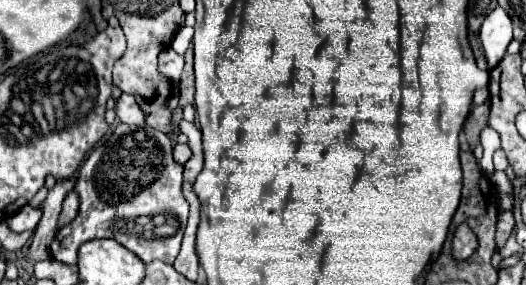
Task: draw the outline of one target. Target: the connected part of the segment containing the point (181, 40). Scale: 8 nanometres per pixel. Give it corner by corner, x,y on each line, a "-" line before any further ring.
182,26
182,28
178,30
174,42
172,42
172,48
174,48
178,54
184,56
184,52
186,52
186,48
188,48
192,36
194,36
194,28
190,28
190,26

